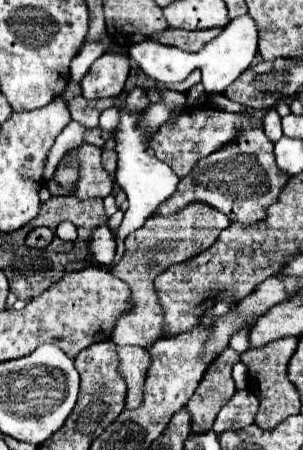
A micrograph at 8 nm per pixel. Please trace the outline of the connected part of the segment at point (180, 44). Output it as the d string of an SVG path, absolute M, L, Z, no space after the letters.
M210 28L210 30L196 30L196 32L188 32L188 30L162 30L158 34L152 36L152 40L162 42L164 46L176 46L180 50L190 50L190 52L198 52L204 44L208 44L212 38L216 38L222 32L222 28Z

